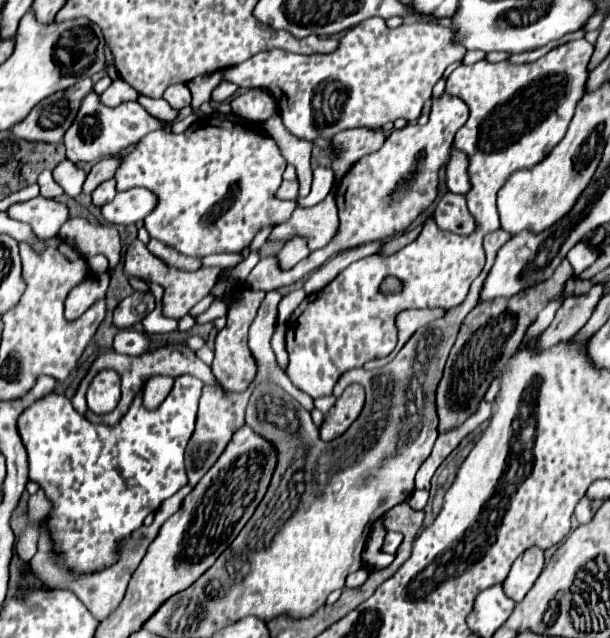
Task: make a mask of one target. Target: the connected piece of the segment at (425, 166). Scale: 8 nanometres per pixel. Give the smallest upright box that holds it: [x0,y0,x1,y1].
[245,92,469,290]

